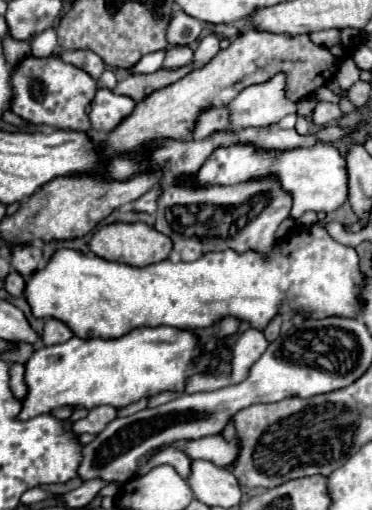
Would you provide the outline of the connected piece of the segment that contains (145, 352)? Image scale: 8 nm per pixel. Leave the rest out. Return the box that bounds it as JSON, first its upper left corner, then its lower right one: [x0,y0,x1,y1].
[19,326,211,420]

